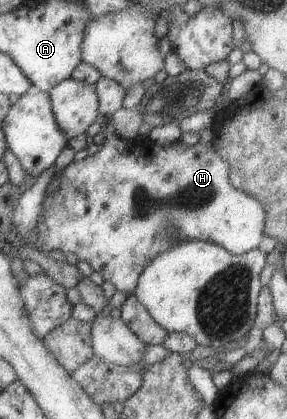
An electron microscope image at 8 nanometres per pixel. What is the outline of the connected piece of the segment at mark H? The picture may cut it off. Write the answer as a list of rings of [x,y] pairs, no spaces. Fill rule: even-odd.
[[[108,128],[105,131],[104,143],[102,146],[92,149],[91,152],[82,160],[78,162],[68,163],[61,171],[59,175],[59,186],[55,192],[44,192],[43,195],[43,212],[37,220],[37,224],[29,230],[29,232],[21,233],[18,235],[16,245],[25,244],[30,246],[32,250],[41,251],[47,253],[49,250],[61,250],[64,255],[68,252],[75,254],[78,260],[85,261],[93,271],[97,274],[101,274],[103,280],[107,280],[113,284],[115,290],[120,291],[123,294],[131,295],[135,292],[135,286],[141,272],[145,270],[146,265],[150,260],[153,260],[156,256],[159,256],[161,252],[165,252],[168,248],[171,248],[174,244],[179,244],[184,240],[200,240],[218,244],[234,255],[240,255],[253,248],[259,246],[263,236],[263,224],[265,222],[265,216],[263,207],[260,202],[257,202],[252,195],[246,195],[245,193],[235,189],[228,178],[229,176],[229,164],[215,152],[212,142],[199,142],[197,141],[192,146],[187,146],[181,141],[173,142],[169,146],[159,146],[155,144],[153,140],[147,138],[125,140],[114,132],[113,129]]]

